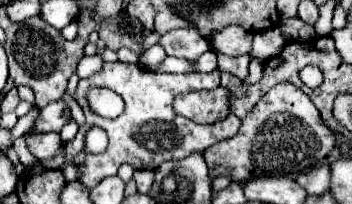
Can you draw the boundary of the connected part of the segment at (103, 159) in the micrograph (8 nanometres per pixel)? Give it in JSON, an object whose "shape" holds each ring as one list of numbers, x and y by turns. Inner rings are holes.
{"shape":[[122,62,104,64,102,72,90,76,86,80,80,80,80,84,78,84,76,98,86,114,86,124,78,130,78,134,72,142,66,142,68,162,72,162,72,158,84,150,84,138,92,126,104,128,110,142,104,152,88,154,86,164,78,168,82,172,80,182,84,182,84,186,90,186,90,188,94,188,98,182,102,182,108,176,116,176,118,168,122,164,130,164,136,170,144,170,144,168,156,170,158,164,164,160,180,160,180,158,174,158,174,148,178,148,178,146,192,146,192,154,194,152,202,154,212,144,232,138,240,128,240,120,236,116,226,116,224,120,220,120,216,124,208,124,208,126,196,124,184,116,178,116,172,108,172,102,178,94,194,92,194,90,202,90,202,88,218,88,218,86,220,86,220,70,214,70,212,74,196,74,196,72,160,74,160,72,144,70,136,64,122,64],[90,88,108,88,108,90,120,94,126,104,124,112,114,120,94,114,92,108,88,106,88,98,86,98]]}

